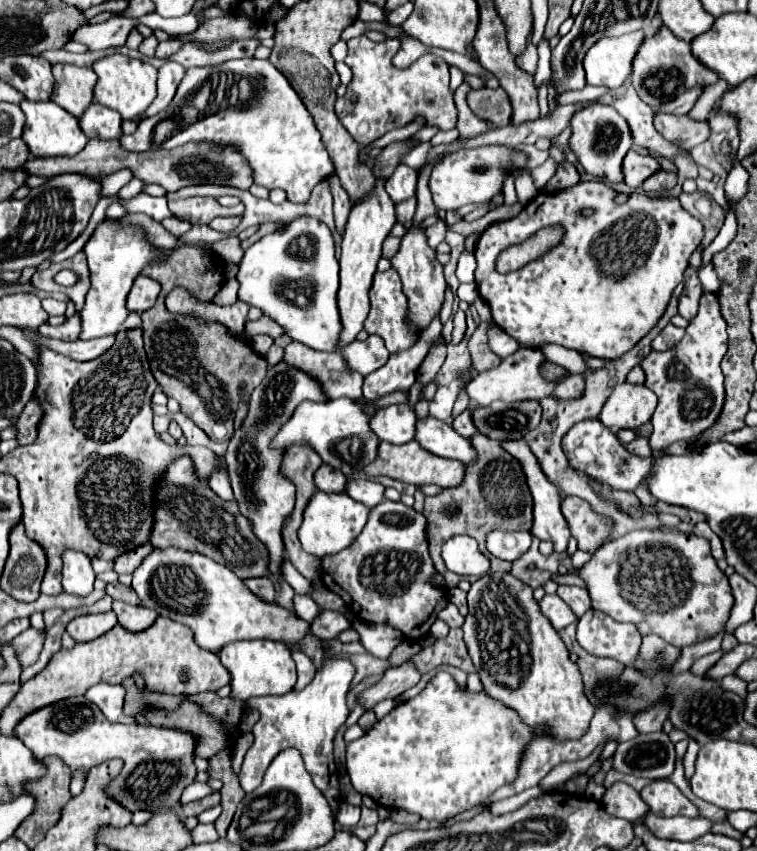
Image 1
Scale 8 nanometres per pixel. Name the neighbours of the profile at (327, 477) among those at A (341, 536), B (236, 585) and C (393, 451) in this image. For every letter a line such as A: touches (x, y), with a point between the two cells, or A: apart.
A: touches (329, 492)
B: apart
C: apart

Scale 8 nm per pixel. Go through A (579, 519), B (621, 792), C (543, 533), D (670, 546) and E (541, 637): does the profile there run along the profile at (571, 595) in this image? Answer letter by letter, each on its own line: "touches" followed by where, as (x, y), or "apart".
A: apart
B: apart
C: apart
D: touches (590, 597)
E: apart

